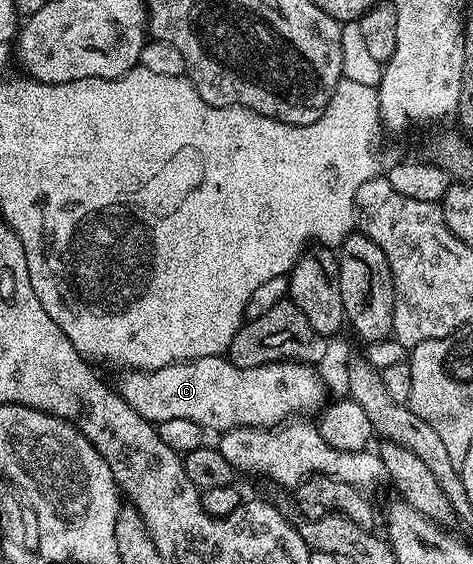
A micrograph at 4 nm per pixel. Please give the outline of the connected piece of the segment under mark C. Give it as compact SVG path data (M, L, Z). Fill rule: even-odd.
M206 356L152 372L120 371L117 391L141 418L156 426L169 422L169 418L189 418L205 430L273 428L300 414L315 414L322 409L323 384L315 371L312 365L294 362L242 368L223 356Z

